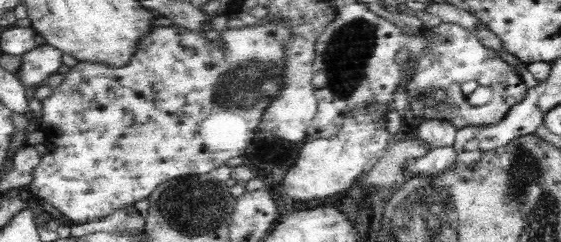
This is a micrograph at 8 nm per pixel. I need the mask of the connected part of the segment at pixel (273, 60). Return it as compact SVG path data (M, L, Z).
M263 23L240 29L226 28L222 40L215 43L207 40L205 35L199 32L167 24L163 27L155 26L149 32L145 32L145 36L141 36L141 40L137 42L137 50L121 68L113 68L112 65L99 64L96 61L78 62L70 68L63 82L52 90L53 94L43 99L41 130L46 141L55 148L41 157L37 168L33 168L30 190L35 196L57 208L72 224L81 224L100 220L115 210L127 208L142 198L148 198L153 189L166 180L185 175L204 175L214 168L223 166L230 158L241 157L255 136L255 130L269 106L269 100L273 100L273 96L277 96L277 88L281 88L281 60L285 60L285 52L281 52L281 48L285 48L285 36L289 36L289 27L285 28L283 24Z

